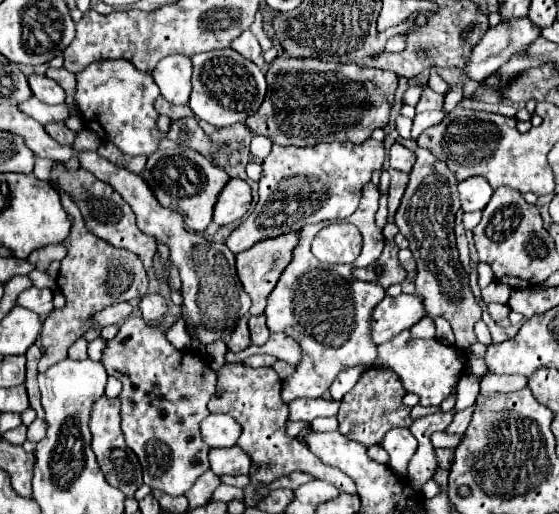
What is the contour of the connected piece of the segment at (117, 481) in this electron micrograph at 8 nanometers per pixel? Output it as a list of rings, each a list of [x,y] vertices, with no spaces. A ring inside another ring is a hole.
[[[103,396],[95,402],[95,408],[91,412],[91,434],[93,434],[93,452],[99,460],[99,466],[103,468],[103,474],[107,476],[107,482],[115,488],[119,488],[127,498],[133,498],[135,490],[143,484],[141,478],[141,464],[135,456],[135,452],[125,444],[123,432],[119,430],[119,400],[113,398],[113,402]]]

